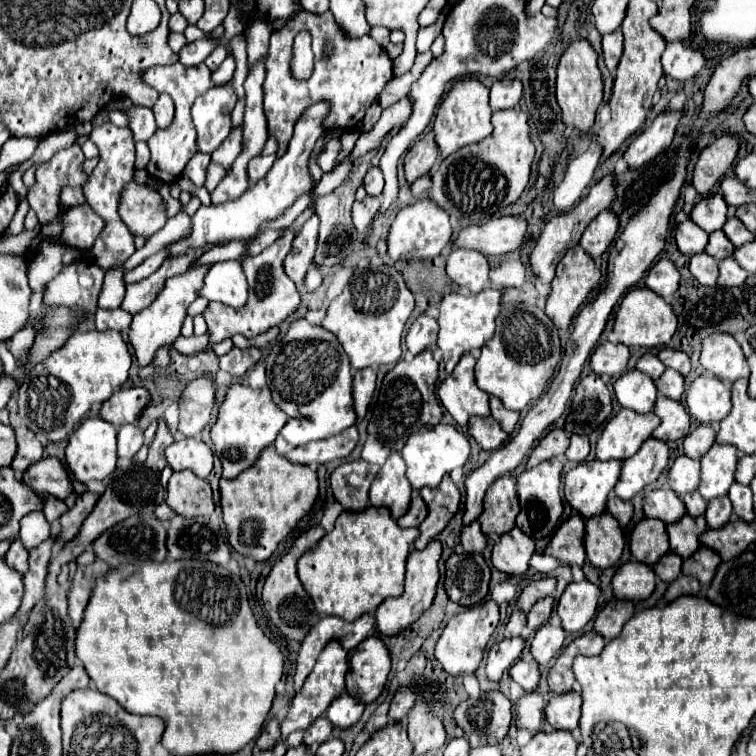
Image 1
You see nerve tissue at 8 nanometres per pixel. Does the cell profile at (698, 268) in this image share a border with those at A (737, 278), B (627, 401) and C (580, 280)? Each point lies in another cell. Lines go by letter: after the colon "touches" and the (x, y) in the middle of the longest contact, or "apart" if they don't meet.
A: touches (719, 272)
B: apart
C: apart

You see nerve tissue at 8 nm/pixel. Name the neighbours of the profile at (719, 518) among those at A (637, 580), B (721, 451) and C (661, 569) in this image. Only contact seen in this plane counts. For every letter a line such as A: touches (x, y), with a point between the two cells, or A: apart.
A: apart
B: touches (717, 497)
C: apart

